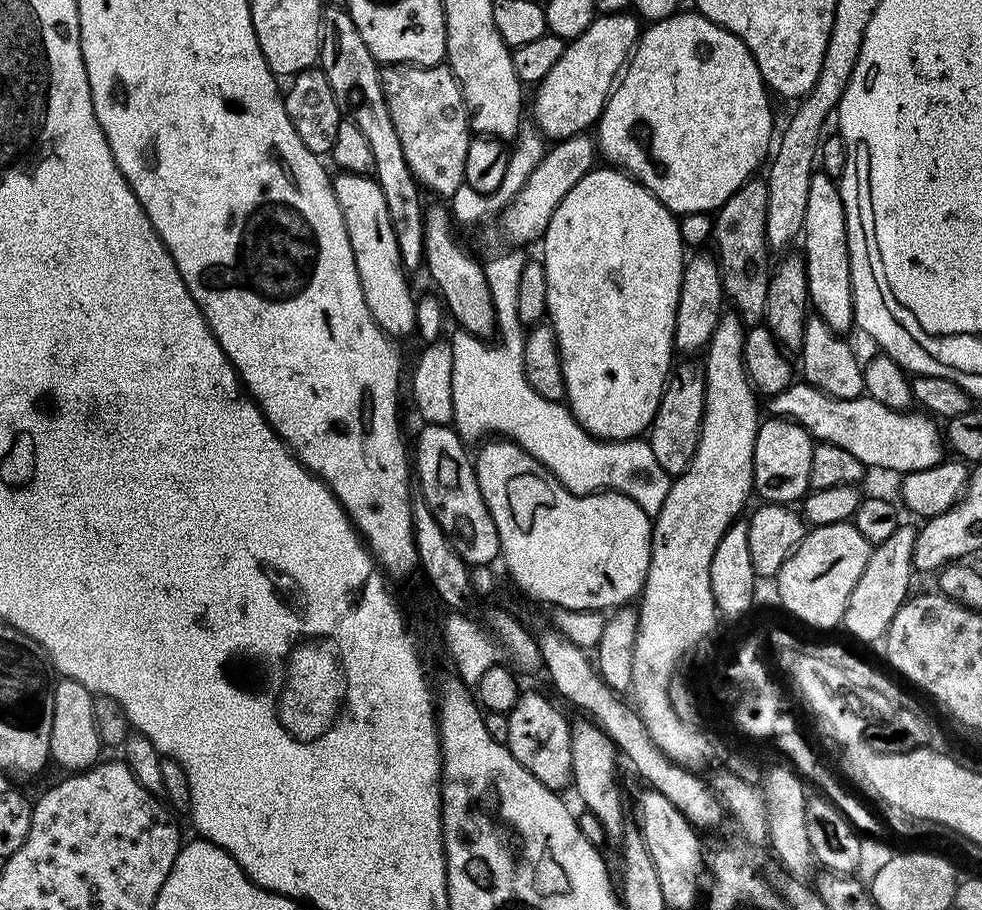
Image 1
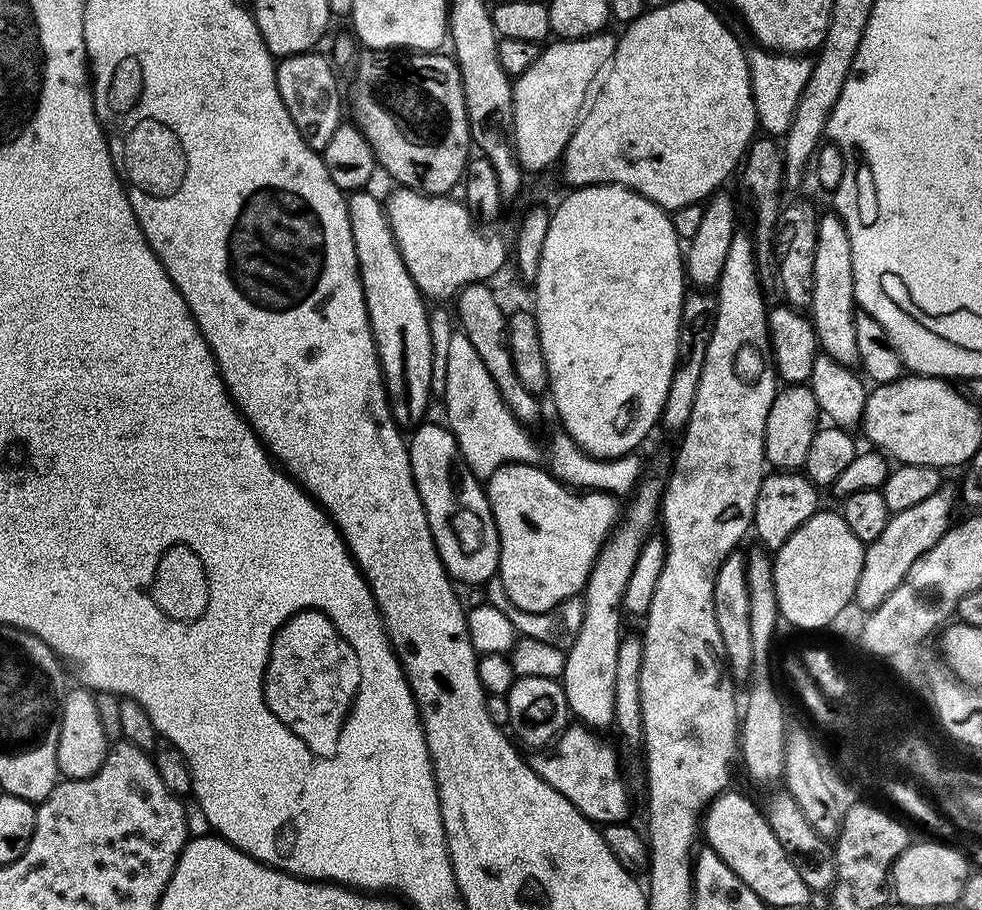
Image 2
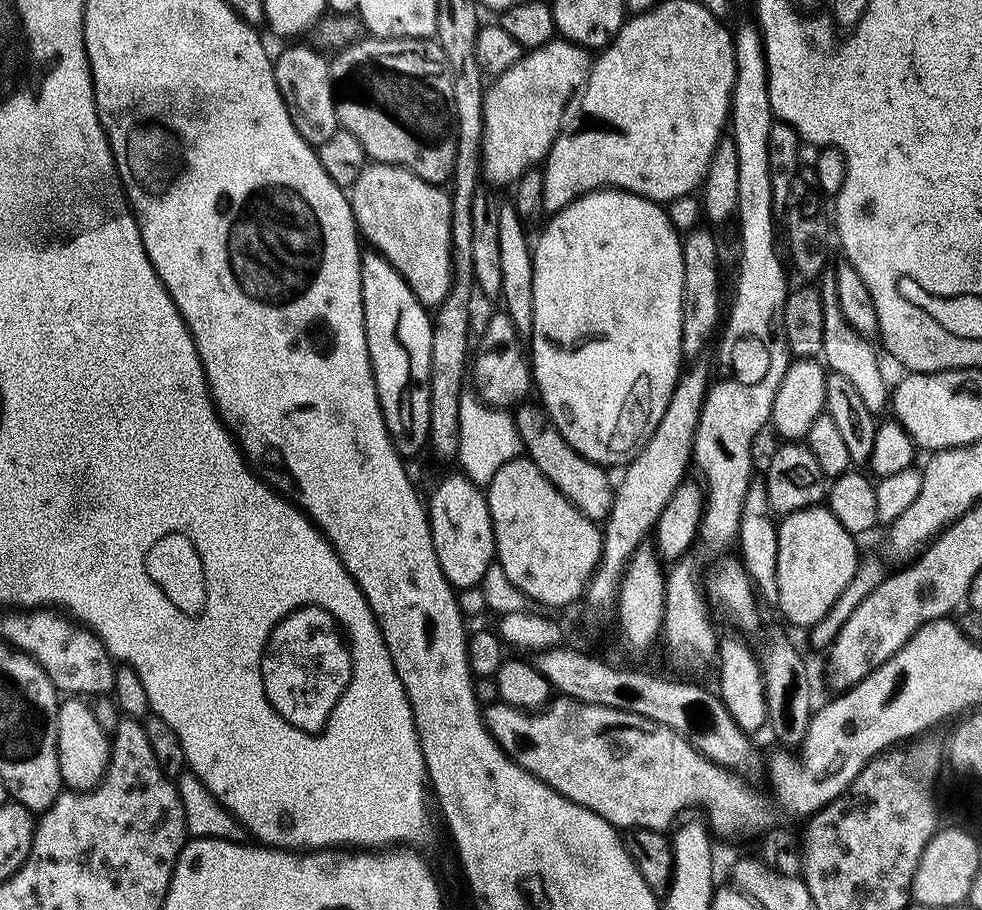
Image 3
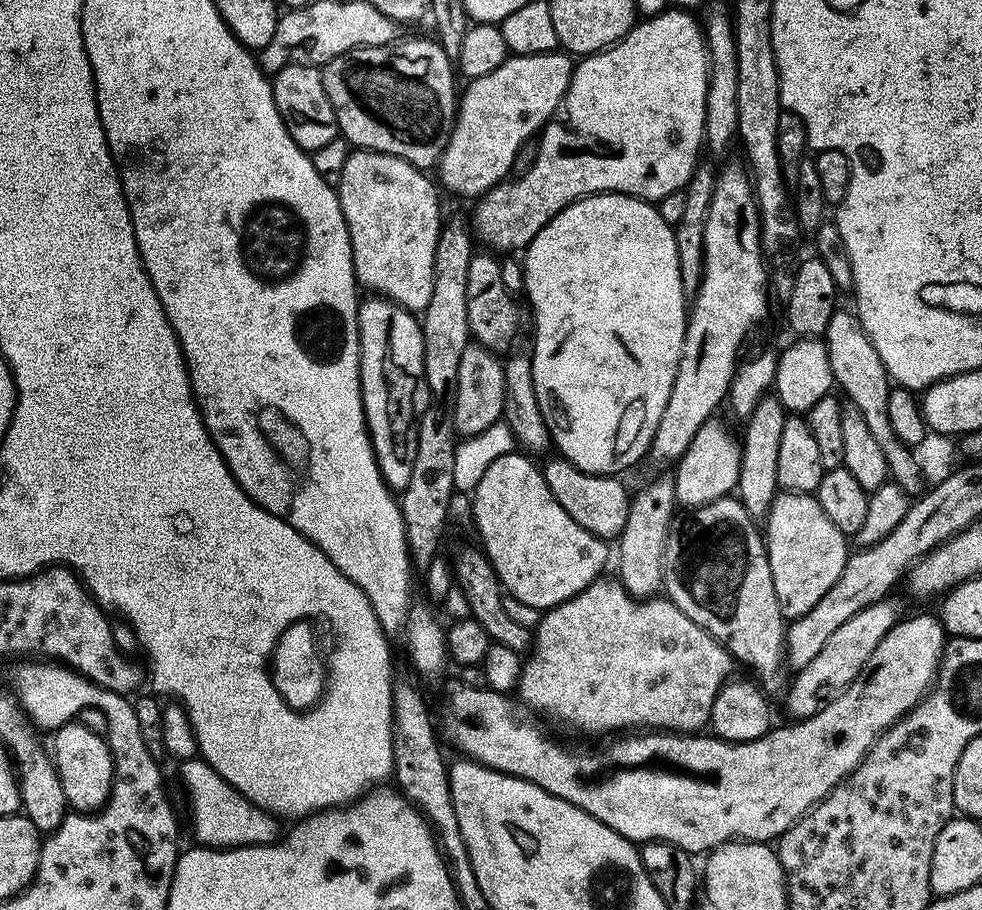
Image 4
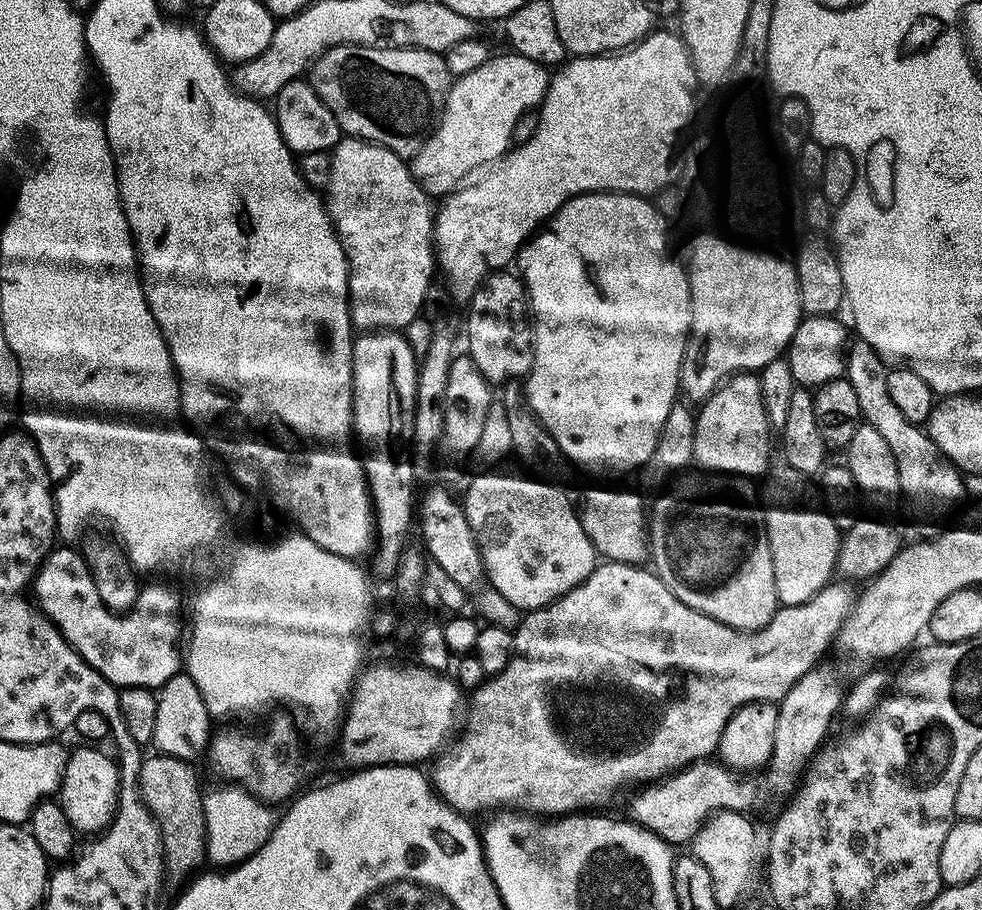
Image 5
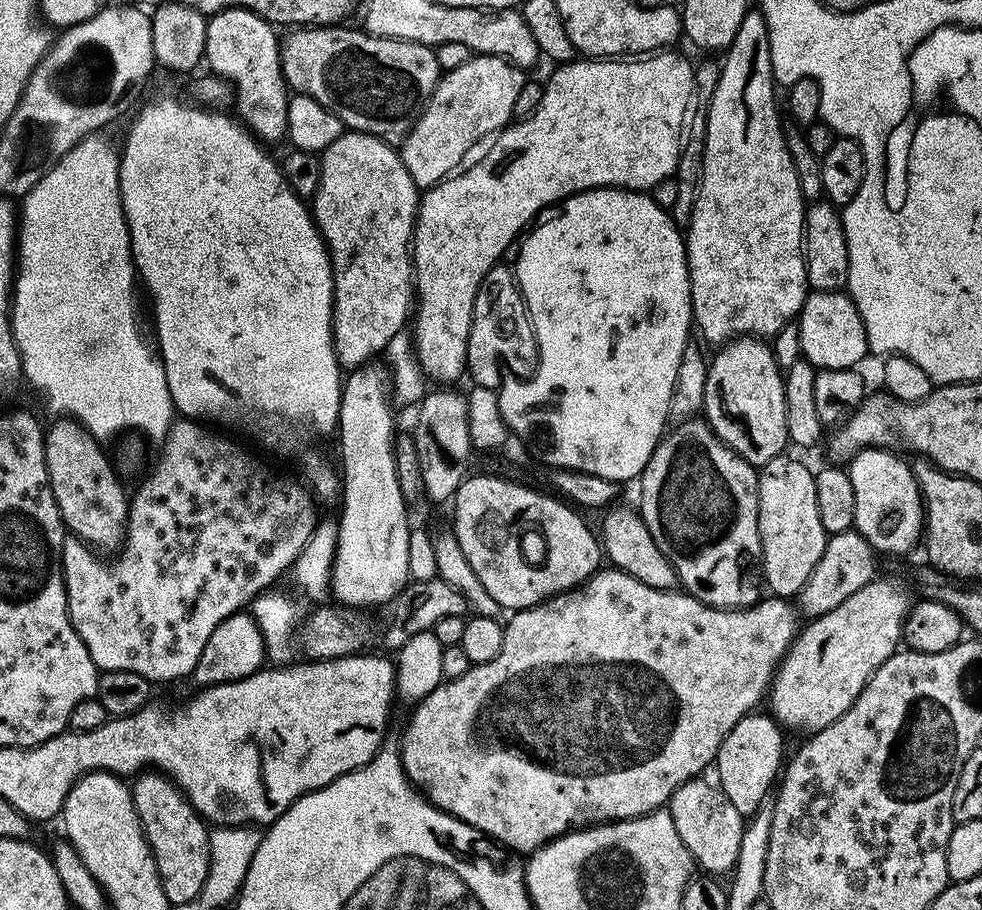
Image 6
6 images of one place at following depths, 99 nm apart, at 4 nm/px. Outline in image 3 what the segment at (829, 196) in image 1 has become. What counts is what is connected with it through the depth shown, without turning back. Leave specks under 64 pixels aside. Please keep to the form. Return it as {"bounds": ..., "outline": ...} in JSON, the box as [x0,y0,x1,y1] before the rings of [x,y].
{"bounds":[818,278,890,414],"outline":[[[824,278],[819,281],[818,291],[822,298],[822,310],[824,311],[824,329],[822,330],[822,360],[832,372],[842,374],[854,386],[854,391],[860,395],[866,410],[874,414],[887,409],[890,404],[890,384],[884,381],[884,372],[880,369],[880,360],[876,352],[871,348],[869,339],[860,336],[842,318],[842,309],[838,306],[838,294],[836,282],[832,278]]]}

